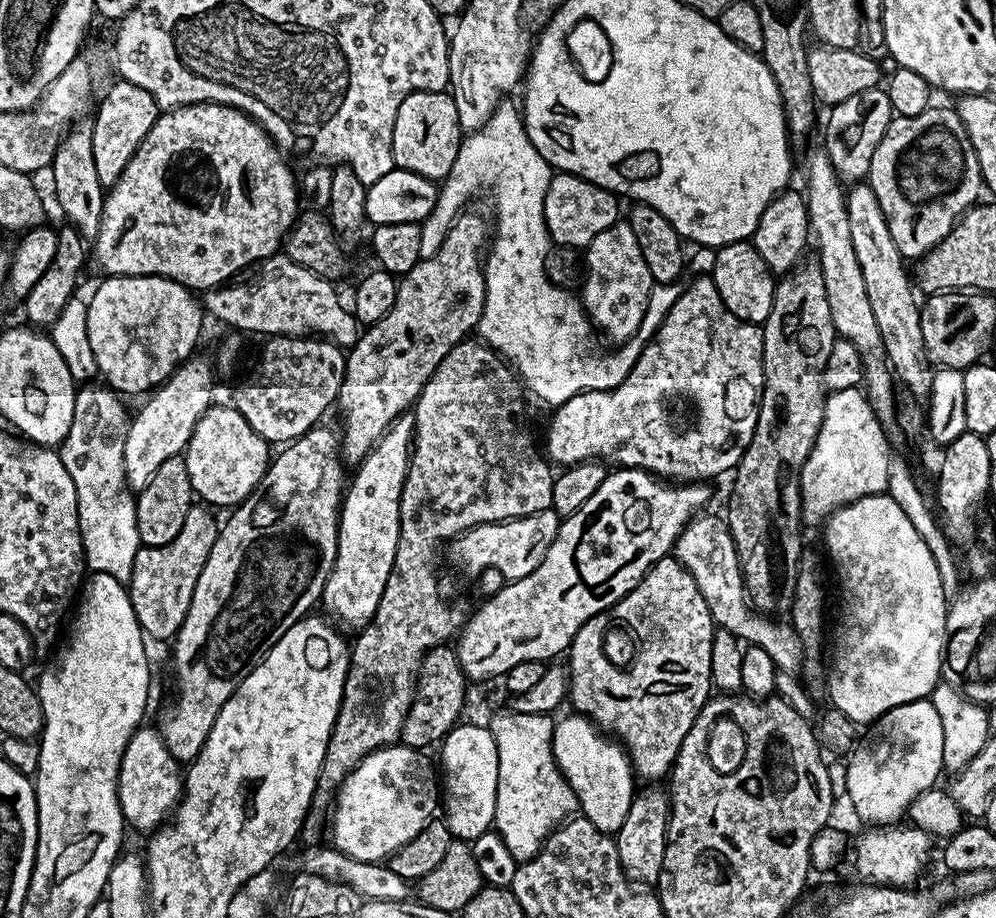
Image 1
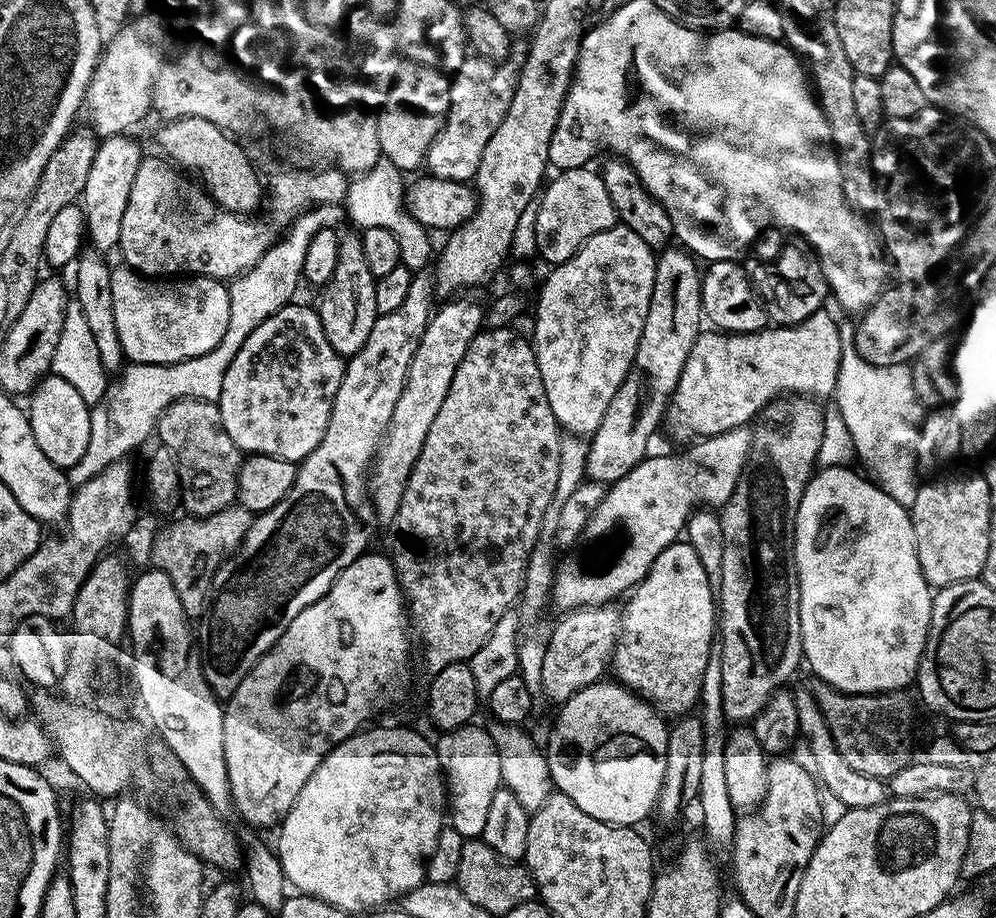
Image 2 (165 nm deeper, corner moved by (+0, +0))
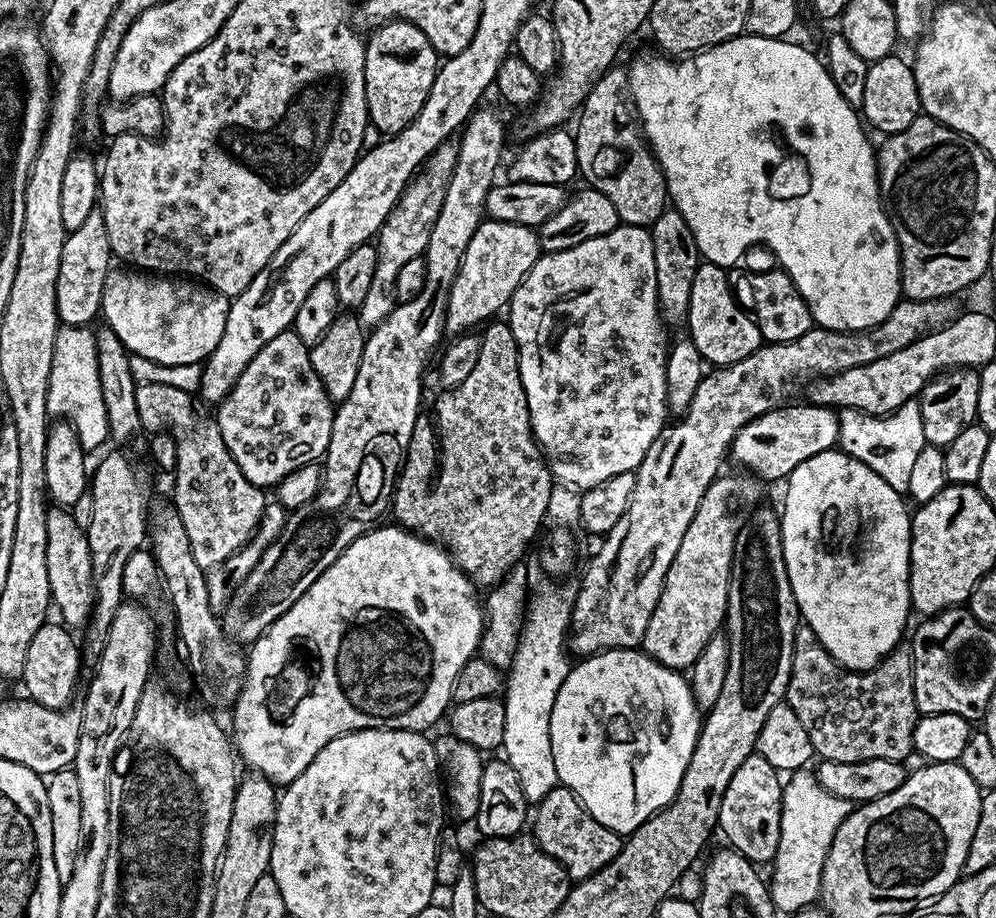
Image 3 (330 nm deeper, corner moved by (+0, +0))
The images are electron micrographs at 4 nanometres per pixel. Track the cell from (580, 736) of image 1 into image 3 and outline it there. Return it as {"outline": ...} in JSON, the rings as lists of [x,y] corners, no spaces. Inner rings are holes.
{"outline":[[[639,647],[608,648],[605,652],[596,652],[592,656],[577,659],[569,667],[566,682],[562,682],[562,690],[558,690],[558,698],[554,702],[554,710],[550,710],[550,750],[554,750],[554,770],[557,781],[568,788],[582,802],[582,806],[602,826],[621,834],[631,834],[642,826],[656,812],[663,808],[678,794],[678,786],[682,786],[682,774],[686,774],[686,766],[690,766],[690,754],[694,754],[694,746],[700,737],[702,712],[692,693],[689,677],[683,671],[662,666],[656,659]]]}

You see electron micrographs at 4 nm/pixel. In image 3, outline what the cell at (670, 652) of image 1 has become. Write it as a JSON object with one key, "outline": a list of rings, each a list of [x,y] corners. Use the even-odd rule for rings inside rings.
{"outline":[[[721,474],[713,480],[706,494],[702,494],[702,502],[690,526],[686,526],[686,534],[682,534],[682,546],[678,546],[678,554],[674,554],[674,562],[670,562],[658,606],[654,606],[654,614],[650,614],[642,648],[667,668],[691,669],[698,654],[702,654],[702,646],[706,646],[725,623],[736,535],[763,501],[760,499],[765,488],[759,476],[740,475],[744,476]]]}

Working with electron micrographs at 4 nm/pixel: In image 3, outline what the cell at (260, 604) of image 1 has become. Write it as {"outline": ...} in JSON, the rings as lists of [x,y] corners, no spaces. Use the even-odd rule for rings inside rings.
{"outline":[[[484,107],[476,108],[464,124],[463,136],[458,140],[456,165],[442,198],[442,210],[438,210],[438,222],[434,222],[430,230],[430,242],[423,254],[426,286],[422,286],[422,294],[418,294],[418,298],[410,298],[410,302],[405,304],[397,303],[395,310],[367,333],[358,378],[354,378],[354,387],[346,399],[339,401],[332,417],[330,446],[322,457],[318,494],[306,506],[287,513],[282,534],[278,534],[276,541],[264,551],[258,566],[254,566],[254,570],[239,584],[232,601],[222,613],[224,633],[241,646],[252,645],[273,622],[282,618],[282,614],[286,614],[286,610],[290,610],[290,606],[294,606],[294,602],[298,602],[298,598],[302,598],[302,594],[318,582],[320,575],[334,566],[334,558],[338,558],[338,554],[342,554],[354,538],[377,527],[379,520],[376,519],[389,511],[402,457],[414,434],[414,422],[422,411],[420,375],[424,372],[428,355],[435,350],[440,336],[445,335],[444,311],[448,305],[448,291],[450,286],[454,286],[458,266],[466,254],[466,246],[470,246],[470,238],[474,238],[474,230],[478,230],[480,221],[485,219],[486,194],[497,183],[496,171],[504,156],[504,120],[498,113]]]}

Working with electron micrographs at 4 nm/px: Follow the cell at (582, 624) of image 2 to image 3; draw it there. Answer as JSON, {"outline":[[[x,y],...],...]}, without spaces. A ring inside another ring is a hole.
{"outline":[[[956,296],[929,300],[901,298],[894,310],[886,314],[883,322],[867,332],[835,332],[813,326],[806,334],[802,334],[802,338],[794,338],[788,344],[765,343],[754,354],[742,358],[742,362],[720,366],[705,374],[684,415],[664,427],[658,438],[654,438],[654,446],[646,450],[646,458],[642,458],[635,471],[634,494],[630,494],[630,506],[626,506],[626,514],[622,514],[614,530],[610,530],[599,541],[600,549],[593,554],[592,561],[580,580],[580,588],[575,589],[571,625],[566,637],[567,647],[573,653],[576,651],[577,657],[583,658],[596,652],[605,652],[608,648],[635,648],[643,645],[646,626],[650,626],[650,614],[654,614],[654,606],[658,606],[670,562],[674,562],[674,554],[678,554],[678,546],[682,546],[682,534],[686,534],[686,526],[690,526],[702,502],[702,494],[706,494],[713,480],[721,475],[723,468],[720,467],[724,460],[726,464],[729,459],[732,440],[738,430],[742,430],[742,426],[770,410],[787,405],[792,383],[800,384],[809,377],[833,376],[854,366],[878,362],[878,358],[886,358],[898,350],[906,350],[910,342],[942,330],[960,315],[962,305],[958,301]]]}

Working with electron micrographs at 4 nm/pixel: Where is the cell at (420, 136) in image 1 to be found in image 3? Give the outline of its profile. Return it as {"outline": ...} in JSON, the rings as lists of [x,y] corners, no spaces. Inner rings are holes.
{"outline":[[[390,20],[379,25],[376,32],[366,40],[364,53],[366,54],[366,102],[368,103],[368,119],[378,126],[384,134],[401,132],[422,110],[422,102],[426,102],[426,94],[430,94],[430,86],[434,86],[434,78],[438,67],[438,54],[434,46],[430,46],[430,38],[405,20]]]}

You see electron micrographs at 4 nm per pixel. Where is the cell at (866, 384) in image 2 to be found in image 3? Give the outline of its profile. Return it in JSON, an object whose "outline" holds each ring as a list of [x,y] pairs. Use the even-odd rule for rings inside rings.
{"outline":[[[919,399],[906,402],[888,416],[868,416],[853,408],[845,408],[839,413],[839,417],[839,451],[870,466],[870,470],[874,470],[874,474],[878,474],[882,482],[890,482],[896,492],[907,493],[914,461],[926,446]]]}

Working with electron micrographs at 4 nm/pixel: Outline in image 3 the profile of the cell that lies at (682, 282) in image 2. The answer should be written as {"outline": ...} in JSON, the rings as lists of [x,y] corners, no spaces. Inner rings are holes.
{"outline":[[[665,210],[650,225],[654,242],[654,266],[658,274],[658,302],[665,325],[683,325],[688,318],[690,289],[694,287],[694,274],[702,263],[698,242],[694,242],[694,230],[686,226],[686,218],[674,210]]]}

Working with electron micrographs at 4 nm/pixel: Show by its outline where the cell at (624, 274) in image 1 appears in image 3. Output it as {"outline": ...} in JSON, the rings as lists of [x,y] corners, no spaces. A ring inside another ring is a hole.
{"outline":[[[620,223],[617,228],[610,230],[610,234],[602,234],[598,238],[590,238],[586,242],[578,242],[578,246],[570,246],[561,252],[544,252],[539,260],[534,262],[534,266],[524,276],[524,281],[518,286],[518,290],[514,290],[512,295],[512,303],[506,309],[506,323],[512,328],[514,334],[514,342],[518,346],[518,370],[522,378],[522,390],[526,390],[526,406],[530,410],[530,426],[532,433],[536,439],[536,443],[540,445],[540,451],[544,453],[544,463],[552,471],[552,479],[557,485],[564,485],[568,488],[576,489],[583,494],[588,492],[594,486],[602,486],[602,482],[606,482],[610,478],[614,478],[614,474],[626,474],[627,472],[635,472],[636,468],[642,462],[642,458],[646,458],[646,450],[650,450],[650,446],[654,446],[654,438],[658,438],[658,434],[669,423],[670,413],[667,406],[667,384],[666,384],[666,368],[669,352],[669,341],[664,341],[664,331],[666,325],[660,314],[660,303],[658,302],[658,274],[654,266],[654,242],[652,234],[648,228],[639,228],[633,224]]]}

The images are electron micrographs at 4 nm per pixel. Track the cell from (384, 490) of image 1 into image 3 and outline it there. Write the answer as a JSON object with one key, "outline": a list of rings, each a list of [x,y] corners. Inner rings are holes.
{"outline":[[[481,220],[478,230],[474,230],[474,238],[470,238],[470,246],[466,246],[454,286],[450,286],[448,291],[448,305],[444,311],[445,333],[467,333],[475,329],[472,328],[475,324],[491,321],[499,308],[500,311],[507,309],[512,303],[514,290],[518,290],[525,274],[541,255],[540,237],[533,229],[514,222]]]}

